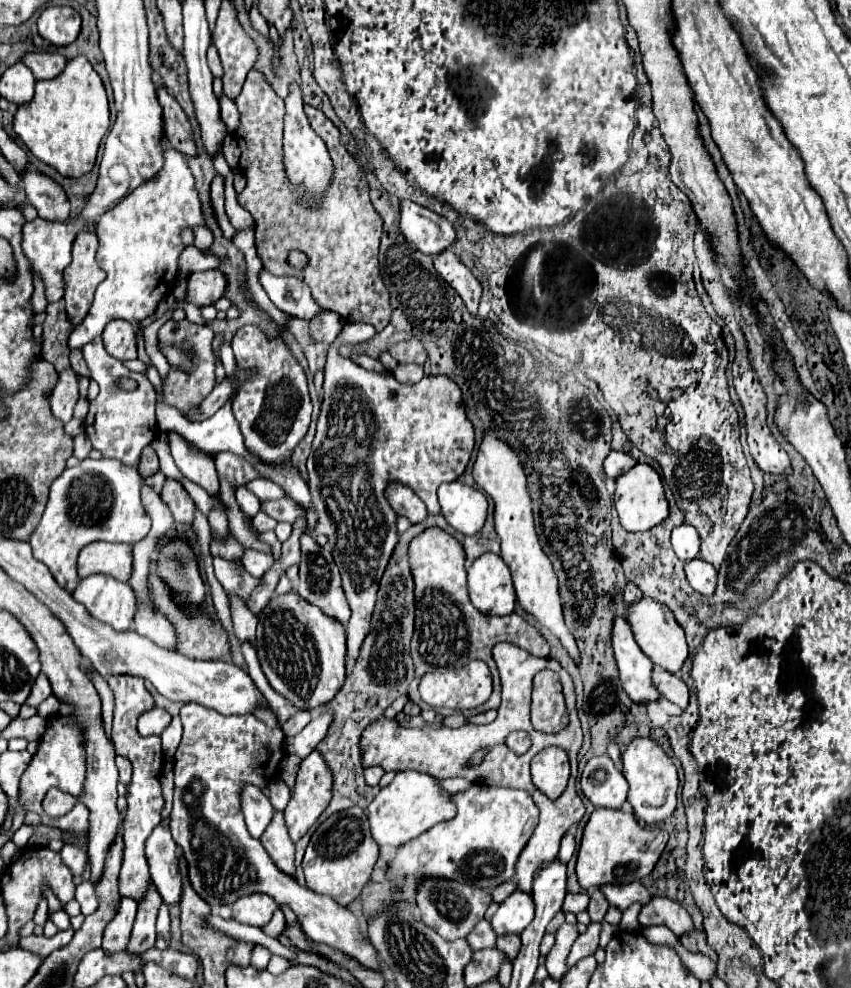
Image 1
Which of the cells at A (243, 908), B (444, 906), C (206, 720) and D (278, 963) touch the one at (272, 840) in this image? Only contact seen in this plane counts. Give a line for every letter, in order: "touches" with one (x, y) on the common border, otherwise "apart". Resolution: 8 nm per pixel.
A: apart
B: apart
C: touches (273, 860)
D: apart

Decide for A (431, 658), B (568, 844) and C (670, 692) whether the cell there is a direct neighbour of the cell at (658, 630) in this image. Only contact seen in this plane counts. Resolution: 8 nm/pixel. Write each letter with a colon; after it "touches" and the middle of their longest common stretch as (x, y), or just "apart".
A: apart
B: apart
C: touches (666, 670)

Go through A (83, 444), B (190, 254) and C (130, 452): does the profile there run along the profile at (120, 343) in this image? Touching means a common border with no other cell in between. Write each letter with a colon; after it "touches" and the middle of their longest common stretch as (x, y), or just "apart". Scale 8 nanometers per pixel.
A: apart
B: apart
C: touches (108, 352)

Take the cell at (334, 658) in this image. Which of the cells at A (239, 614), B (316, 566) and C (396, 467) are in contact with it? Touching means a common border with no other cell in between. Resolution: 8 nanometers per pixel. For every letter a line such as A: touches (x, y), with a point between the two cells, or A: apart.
A: touches (256, 630)
B: touches (318, 608)
C: touches (345, 643)

